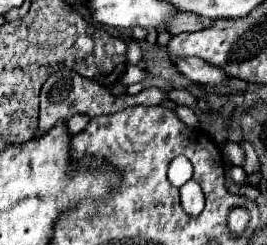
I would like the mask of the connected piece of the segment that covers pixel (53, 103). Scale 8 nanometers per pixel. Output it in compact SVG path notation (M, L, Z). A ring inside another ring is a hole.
M61 68L61 70L53 72L41 88L41 112L39 112L39 130L37 130L37 134L43 132L43 130L49 130L57 120L67 120L73 114L87 114L87 116L113 114L113 112L119 112L119 110L123 110L127 106L133 106L133 104L143 104L143 106L160 105L165 98L177 102L179 106L189 106L189 108L195 106L195 96L191 96L186 89L172 89L169 92L164 92L152 87L144 89L134 96L126 94L121 98L115 98L99 82L95 82L91 78L83 78L75 70Z

